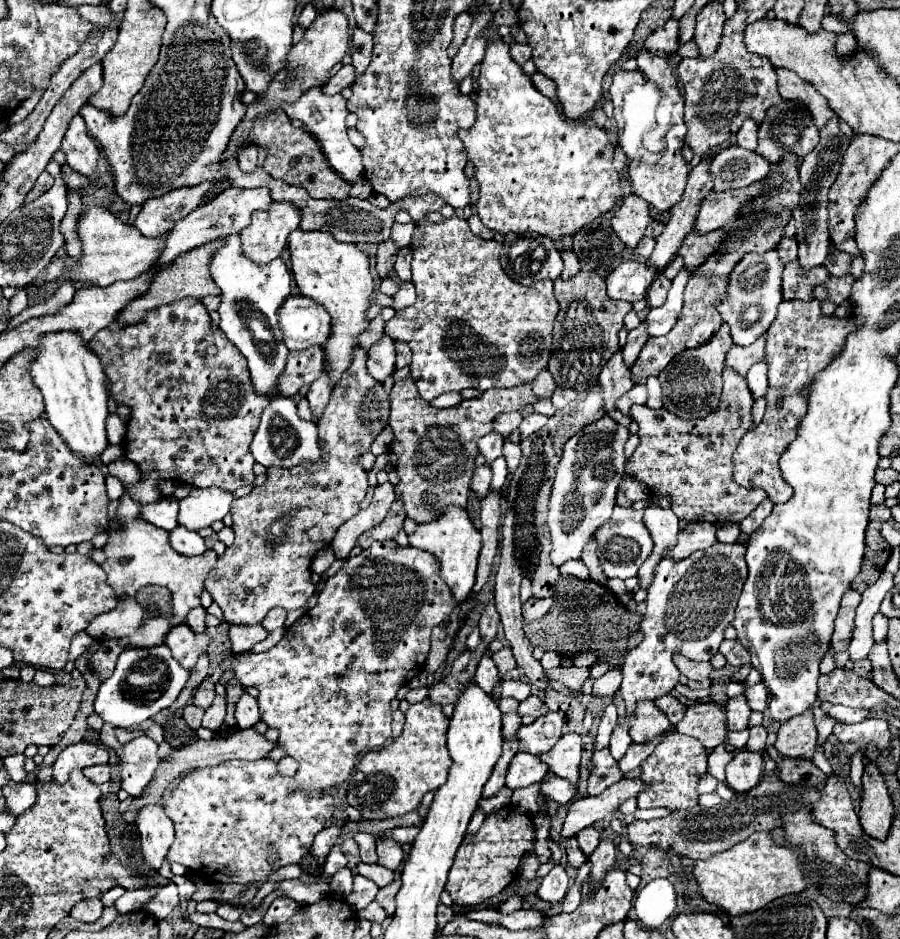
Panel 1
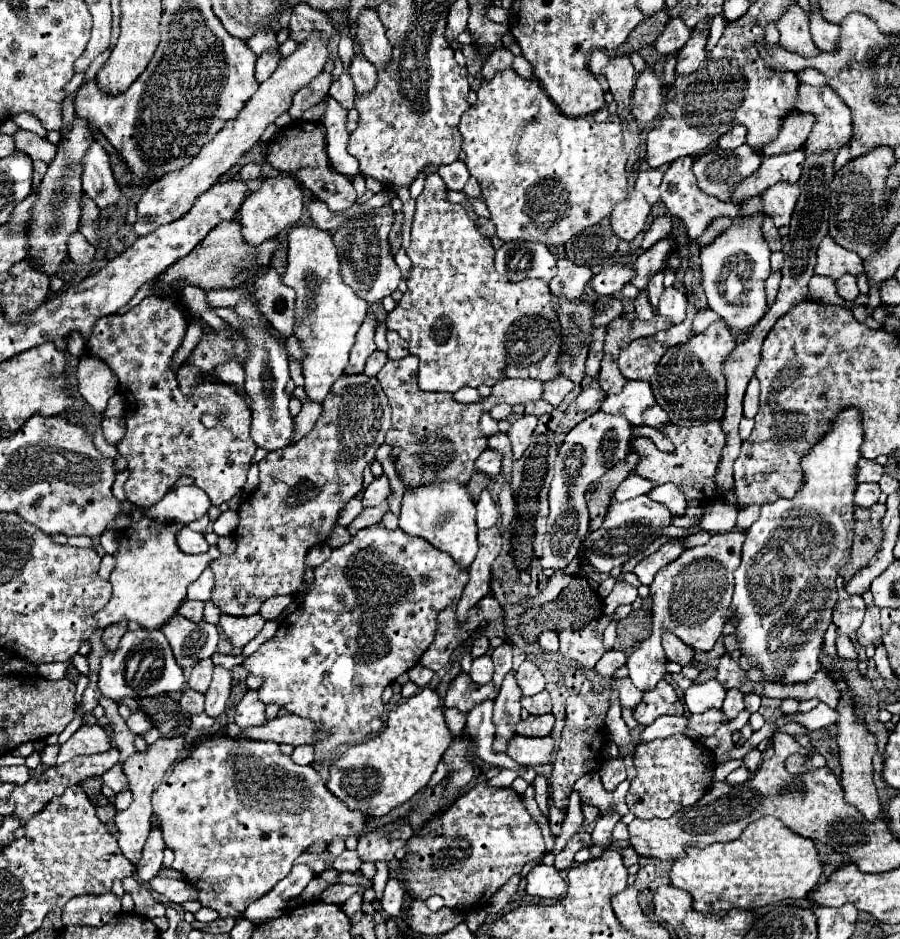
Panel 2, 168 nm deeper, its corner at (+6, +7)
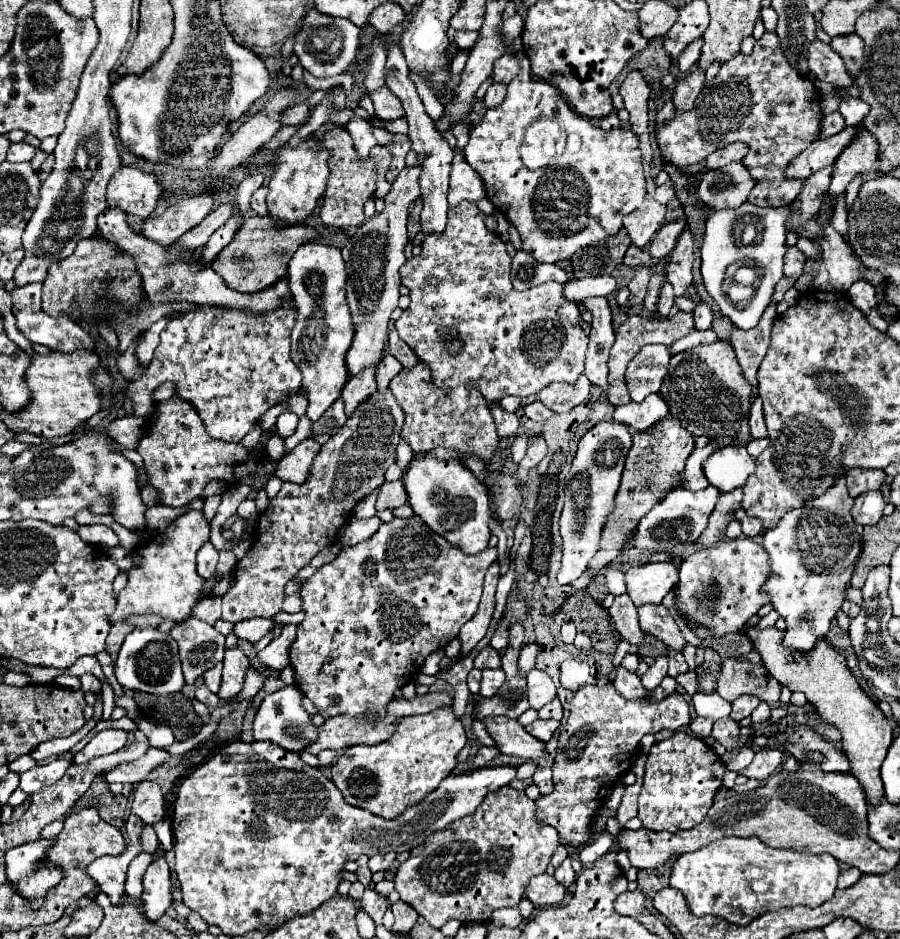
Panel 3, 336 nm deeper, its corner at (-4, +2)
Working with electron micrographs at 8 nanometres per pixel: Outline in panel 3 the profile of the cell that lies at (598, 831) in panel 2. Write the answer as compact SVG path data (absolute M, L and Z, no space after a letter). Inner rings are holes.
M641 780L635 782L633 786L627 786L627 788L625 788L621 806L619 806L619 810L617 810L617 822L619 822L621 826L623 826L629 818L635 818L635 816L637 816L637 796L639 796L639 790L641 790Z

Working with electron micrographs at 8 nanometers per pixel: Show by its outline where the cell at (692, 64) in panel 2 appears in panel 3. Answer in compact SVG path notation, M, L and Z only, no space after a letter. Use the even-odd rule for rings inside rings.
M693 70L689 76L685 76L683 80L679 80L673 88L673 104L677 112L687 112L693 110L695 98L703 88L703 80L705 74L699 74L699 70Z

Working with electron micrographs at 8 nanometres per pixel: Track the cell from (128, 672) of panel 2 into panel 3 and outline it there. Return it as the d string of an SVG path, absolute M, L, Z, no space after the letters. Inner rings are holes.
M153 626L135 628L133 632L129 632L125 636L117 662L115 662L115 676L123 688L141 690L141 692L149 692L149 694L179 692L185 686L177 642L171 638L171 634L165 634Z

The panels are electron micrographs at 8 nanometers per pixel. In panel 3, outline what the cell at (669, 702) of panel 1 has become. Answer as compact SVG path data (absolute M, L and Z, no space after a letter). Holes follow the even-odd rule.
M613 684L583 686L575 692L569 708L569 720L559 732L559 746L553 764L553 792L539 796L537 820L559 832L563 846L579 848L589 840L589 824L595 812L605 804L607 790L630 769L628 760L637 750L641 738L659 730L679 730L689 724L689 704L679 692L649 702L623 698Z

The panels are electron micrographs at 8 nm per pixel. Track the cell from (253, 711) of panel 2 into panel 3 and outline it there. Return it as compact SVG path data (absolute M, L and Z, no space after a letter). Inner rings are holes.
M295 684L269 694L263 700L263 704L253 720L253 738L275 742L283 750L305 752L307 746L311 746L317 740L317 726L311 722L311 716L309 716L309 712L305 712L301 700L303 700L303 692Z

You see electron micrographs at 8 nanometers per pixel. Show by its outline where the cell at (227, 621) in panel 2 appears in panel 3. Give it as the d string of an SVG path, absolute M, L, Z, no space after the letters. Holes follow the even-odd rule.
M251 618L245 622L237 622L235 634L237 634L237 638L243 638L243 640L249 640L255 644L273 628L275 628L275 622L271 618Z

